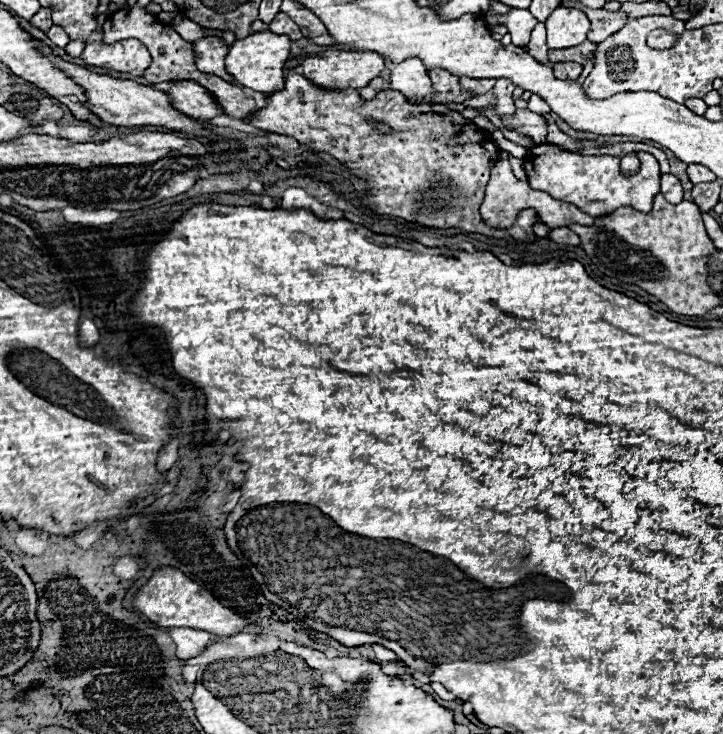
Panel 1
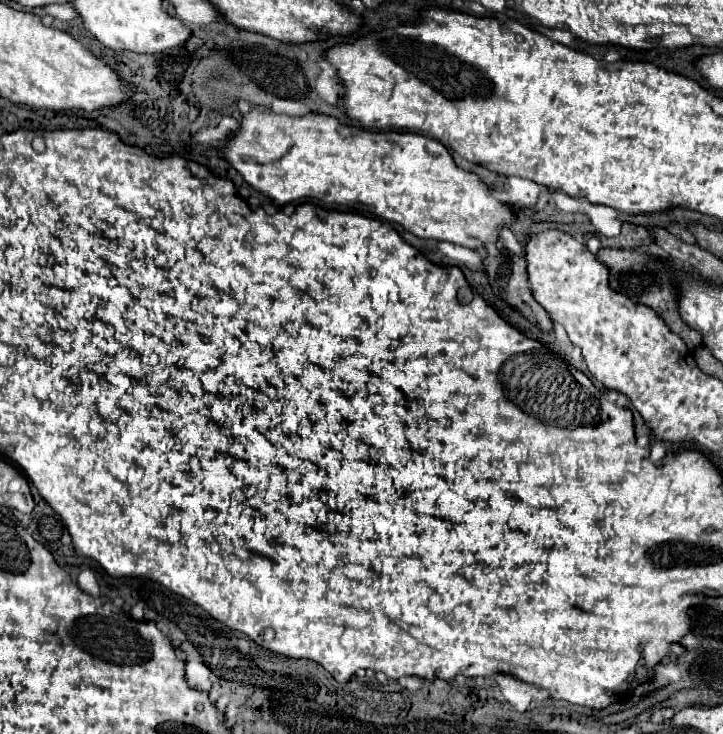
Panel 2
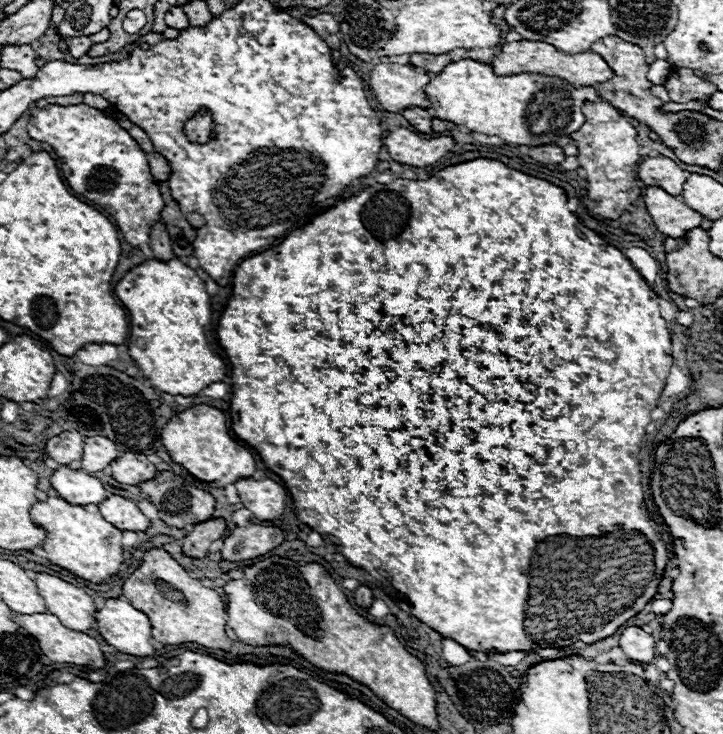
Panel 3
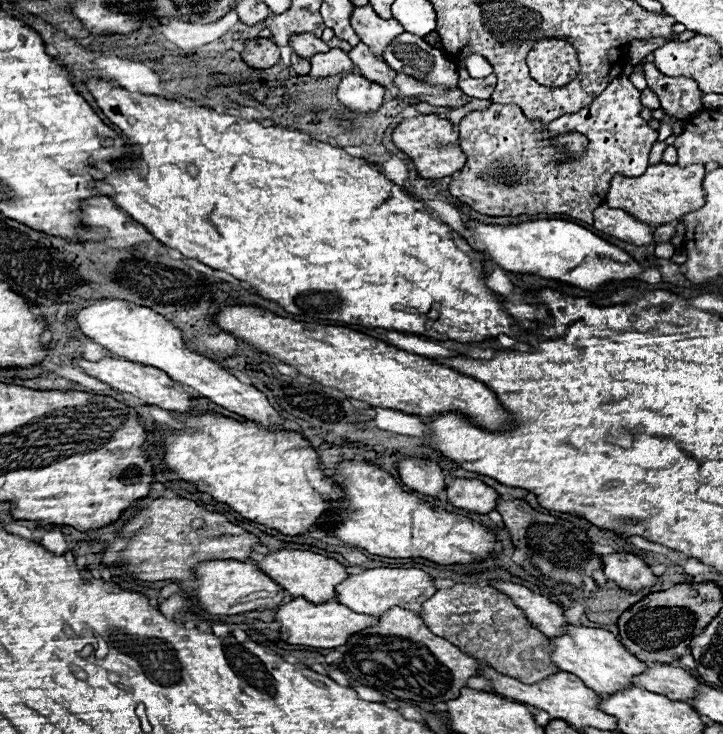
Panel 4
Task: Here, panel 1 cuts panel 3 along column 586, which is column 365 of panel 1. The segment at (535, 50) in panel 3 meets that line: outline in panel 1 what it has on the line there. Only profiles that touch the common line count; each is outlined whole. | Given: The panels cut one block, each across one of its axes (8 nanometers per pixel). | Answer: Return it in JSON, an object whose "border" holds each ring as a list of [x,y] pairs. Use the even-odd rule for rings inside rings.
{"border":[[[326,50],[316,56],[306,54],[300,60],[302,76],[306,76],[312,84],[326,90],[348,90],[348,88],[364,88],[370,80],[374,80],[384,70],[384,56],[376,52],[344,52],[344,50]]]}

